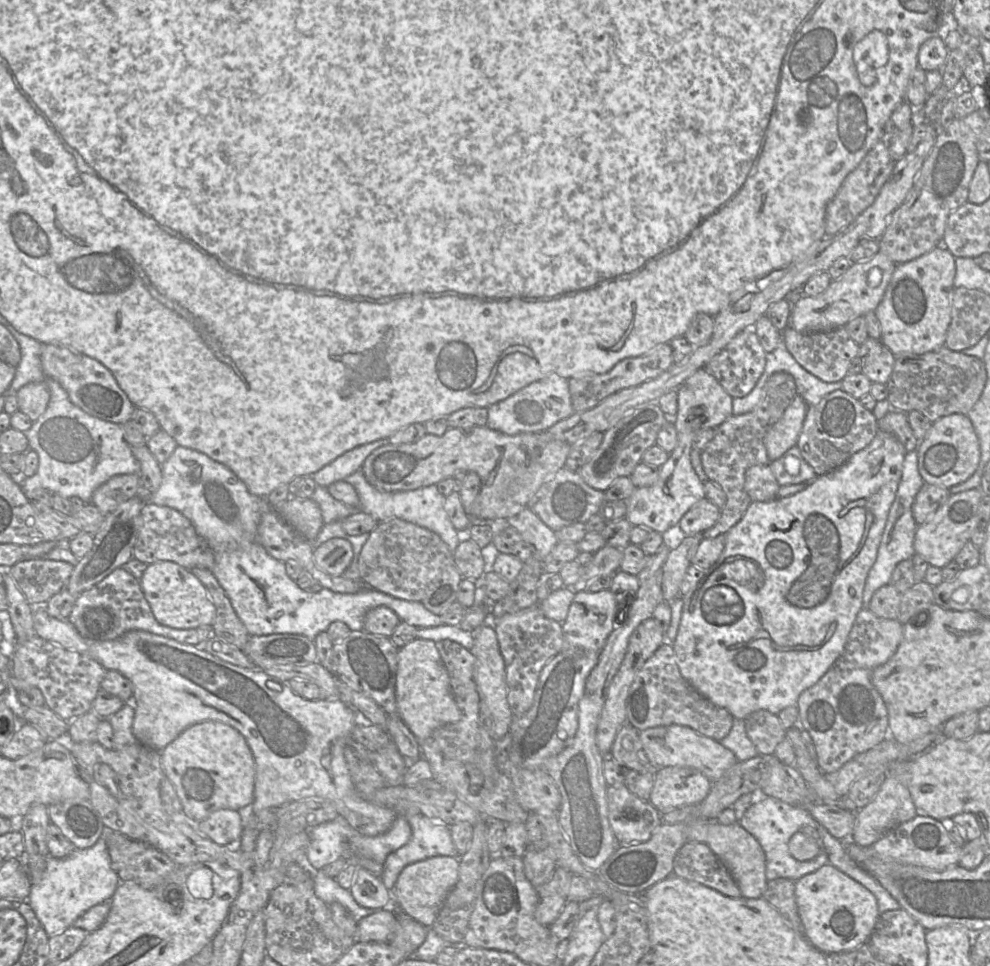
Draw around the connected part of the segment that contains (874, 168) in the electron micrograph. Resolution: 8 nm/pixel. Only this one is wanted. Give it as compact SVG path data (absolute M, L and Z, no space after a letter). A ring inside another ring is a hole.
M880 139L858 166L845 177L837 193L828 203L825 212L825 237L839 233L875 201L890 177L894 165L895 161L890 155L886 141Z

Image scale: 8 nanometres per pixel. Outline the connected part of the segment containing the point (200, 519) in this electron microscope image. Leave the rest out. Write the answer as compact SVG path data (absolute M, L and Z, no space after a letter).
M177 445L171 456L161 464L161 473L162 482L159 488L151 494L142 492L142 500L144 503L150 502L173 508L191 521L197 534L212 550L214 563L211 571L224 589L235 613L250 636L300 634L315 640L319 633L326 631L335 621L345 623L351 631L361 631L364 630L366 613L378 606L390 608L401 621L417 628L437 627L444 624L440 615L430 612L421 602L395 598L370 587L354 594L338 593L324 587L320 592L301 589L296 581L287 575L285 563L270 556L256 541L261 516L273 510L267 498L251 494L246 485L228 467L214 461L206 454Z

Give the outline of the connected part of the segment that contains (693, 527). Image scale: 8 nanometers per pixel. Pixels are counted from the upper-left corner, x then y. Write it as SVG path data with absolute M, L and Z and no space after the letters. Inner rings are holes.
M704 498L692 506L681 518L679 525L686 536L703 533L718 522L720 515L721 510L708 498Z

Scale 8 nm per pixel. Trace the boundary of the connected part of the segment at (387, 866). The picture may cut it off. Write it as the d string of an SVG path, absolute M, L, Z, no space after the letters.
M406 814L411 826L410 840L390 853L384 864L381 880L388 890L393 890L401 871L408 865L434 856L459 858L451 837L450 827L426 815Z

